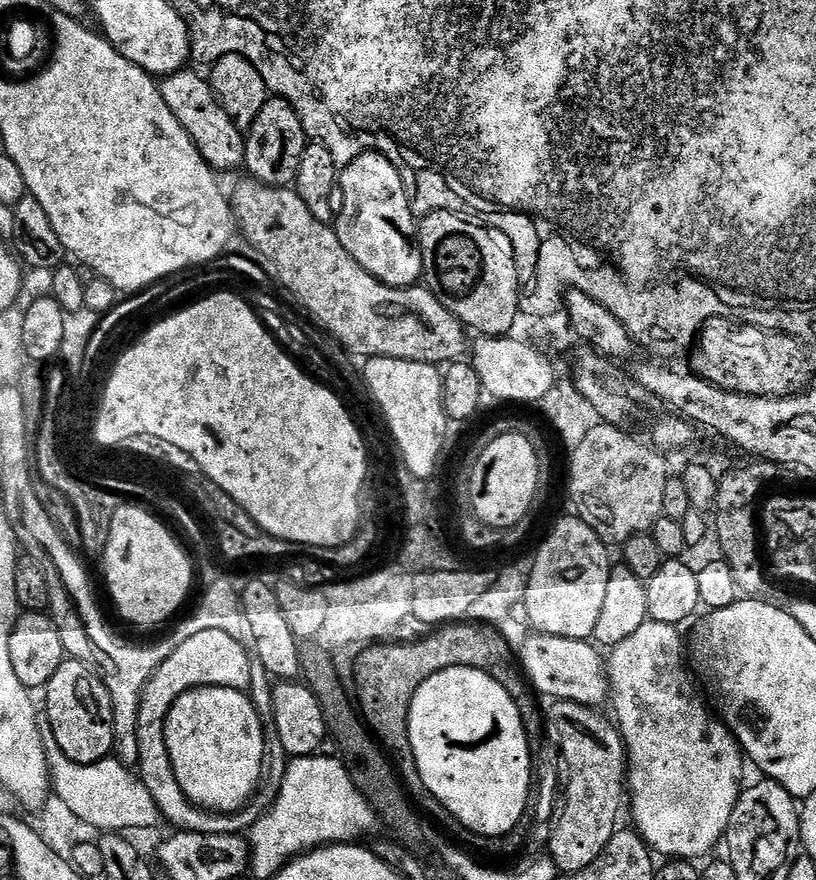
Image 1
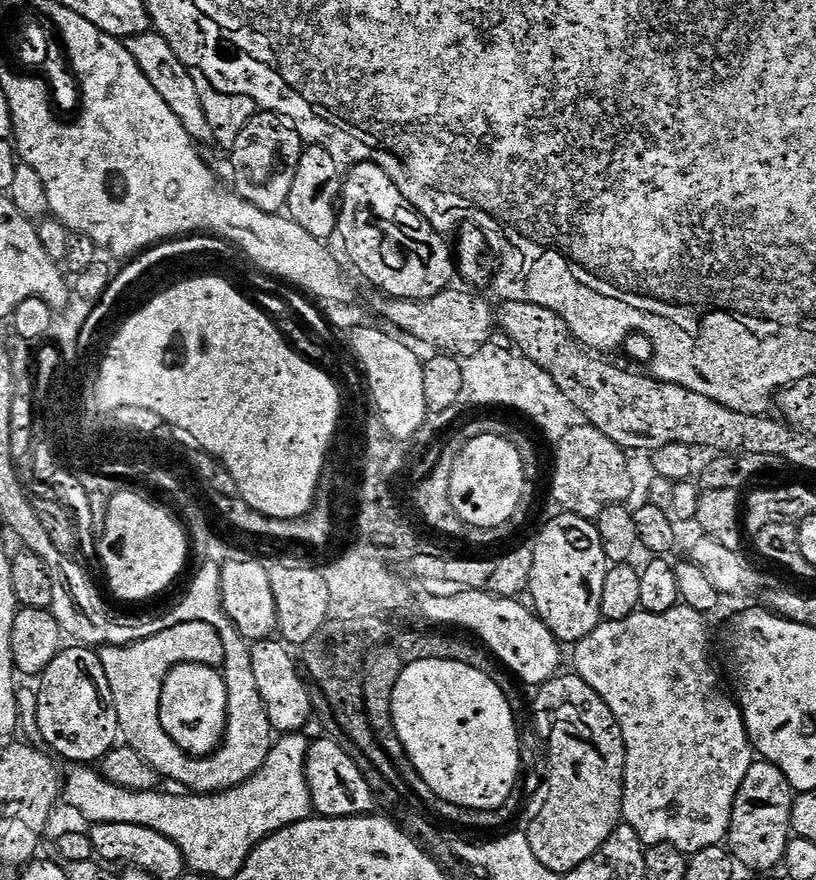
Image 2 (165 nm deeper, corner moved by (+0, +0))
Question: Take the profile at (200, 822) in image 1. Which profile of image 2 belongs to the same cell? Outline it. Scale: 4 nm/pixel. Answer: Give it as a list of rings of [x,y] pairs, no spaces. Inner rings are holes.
[[[188,621],[181,625],[173,626],[170,630],[163,630],[162,633],[154,634],[143,640],[136,640],[132,643],[124,643],[119,646],[104,646],[98,652],[102,666],[106,670],[106,678],[110,678],[110,690],[114,694],[114,706],[118,710],[118,722],[120,723],[120,734],[123,743],[133,748],[150,766],[157,768],[174,768],[171,783],[182,784],[183,789],[195,792],[197,795],[214,795],[217,792],[228,791],[244,784],[251,777],[256,776],[266,762],[264,756],[228,756],[228,772],[232,772],[232,780],[224,780],[224,764],[208,764],[208,757],[193,757],[192,764],[184,764],[185,753],[179,750],[170,749],[170,741],[166,730],[162,730],[160,721],[160,699],[162,698],[162,686],[172,670],[179,664],[205,664],[214,669],[219,669],[225,663],[227,652],[223,648],[222,638],[219,630],[206,622]]]

